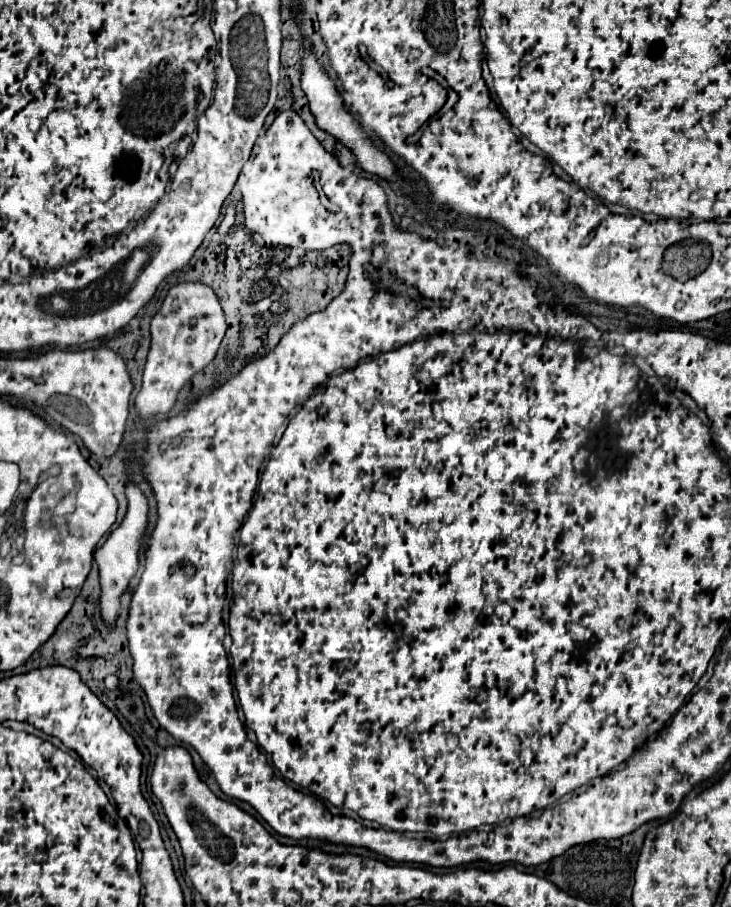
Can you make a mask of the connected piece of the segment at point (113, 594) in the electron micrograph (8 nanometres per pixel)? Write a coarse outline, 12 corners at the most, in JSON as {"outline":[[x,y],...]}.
{"outline":[[128,484],[124,522],[96,550],[102,620],[114,626],[138,570],[148,500]]}

